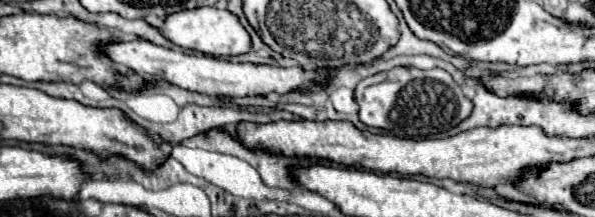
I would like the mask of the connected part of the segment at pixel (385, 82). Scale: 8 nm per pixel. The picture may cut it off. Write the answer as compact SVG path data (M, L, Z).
M393 68L363 78L355 86L355 102L359 104L359 120L363 124L391 130L395 136L405 134L409 138L429 138L445 132L465 120L473 110L473 102L463 96L459 84L441 68Z

